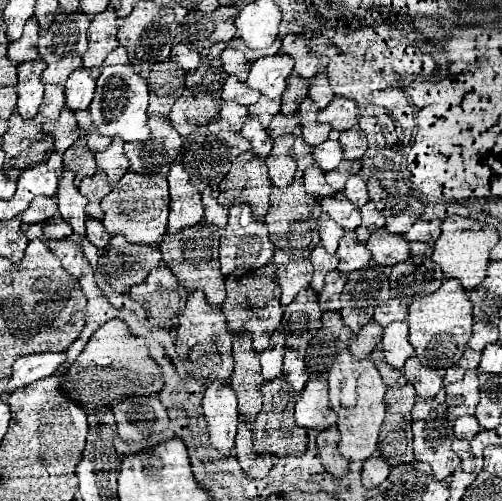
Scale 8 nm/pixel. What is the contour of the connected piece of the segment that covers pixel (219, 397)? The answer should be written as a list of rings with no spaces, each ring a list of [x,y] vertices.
[[[213,381],[203,395],[203,417],[207,421],[209,443],[221,455],[229,453],[235,445],[237,433],[237,407],[235,393],[227,383]]]

